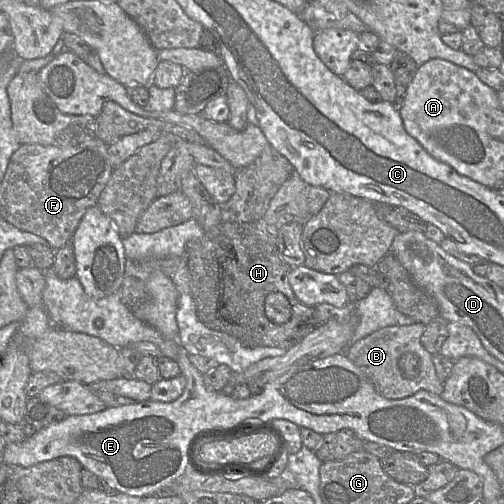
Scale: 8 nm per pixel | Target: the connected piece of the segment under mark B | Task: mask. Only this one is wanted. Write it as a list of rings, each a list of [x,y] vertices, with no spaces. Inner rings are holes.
[[[412,323],[404,326],[387,326],[381,328],[354,343],[346,352],[354,365],[373,383],[376,391],[388,399],[402,399],[425,390],[440,396],[444,383],[437,377],[433,355],[421,343],[425,324]],[[405,353],[413,353],[420,360],[420,373],[416,378],[402,375],[398,362]]]

